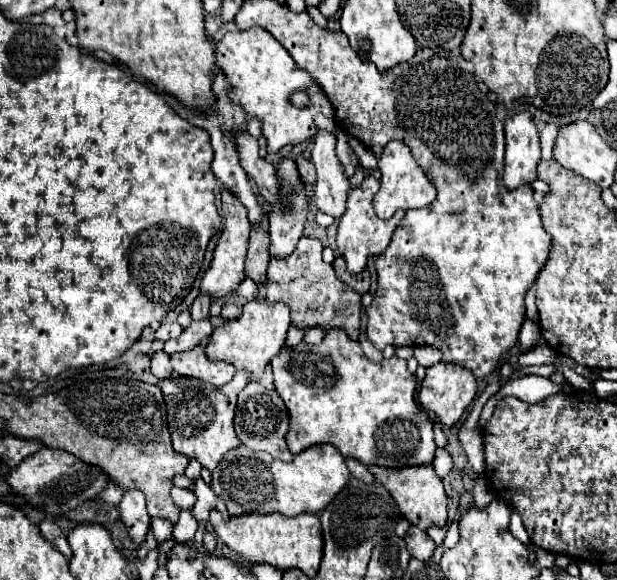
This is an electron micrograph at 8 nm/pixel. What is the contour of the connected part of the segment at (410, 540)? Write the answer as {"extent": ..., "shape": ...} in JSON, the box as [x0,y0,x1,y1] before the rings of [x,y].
{"extent":[406,527,434,561],"shape":[[[410,527],[406,537],[406,547],[408,547],[408,553],[420,561],[428,561],[432,557],[432,551],[434,551],[434,541],[424,533],[420,531],[418,527]]]}

